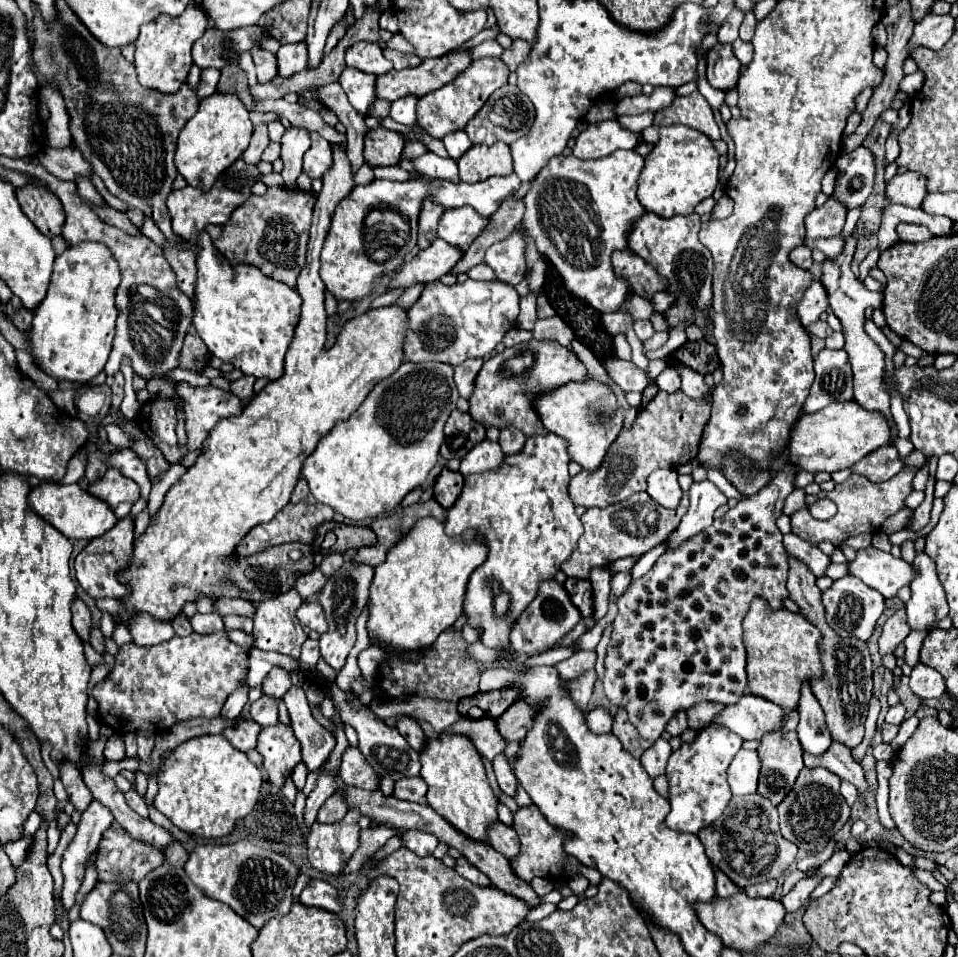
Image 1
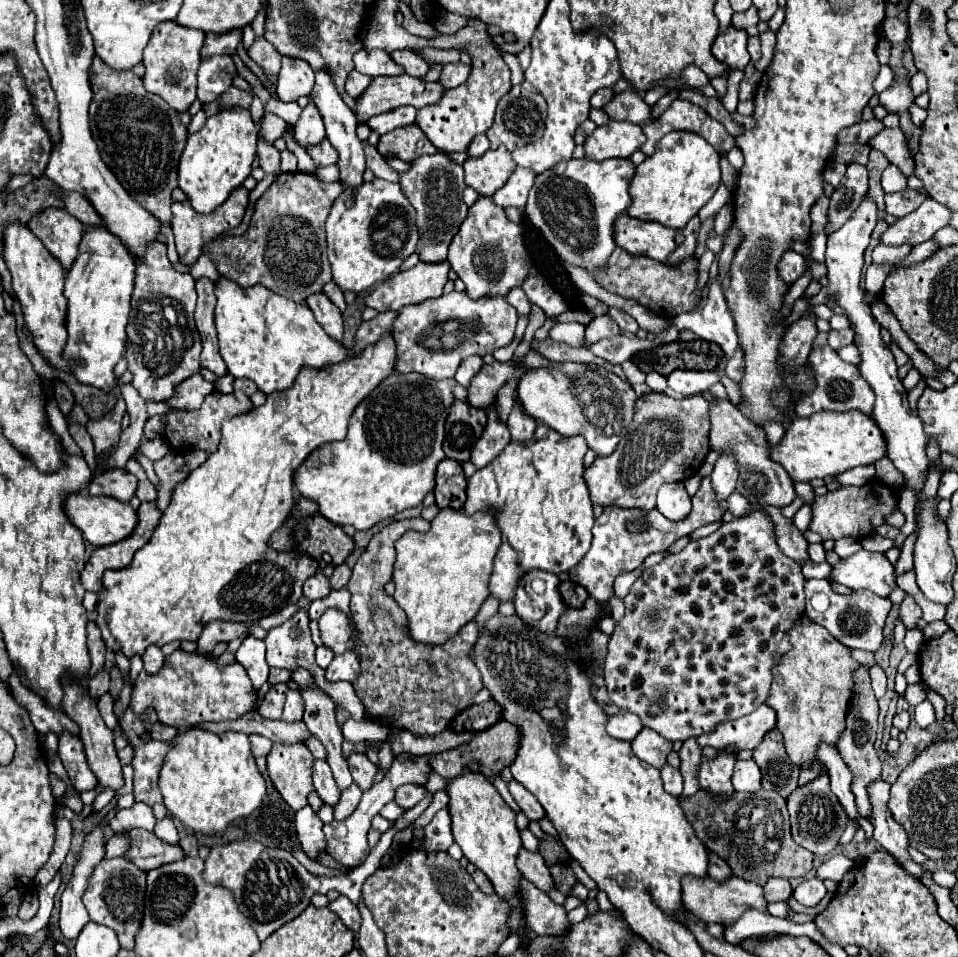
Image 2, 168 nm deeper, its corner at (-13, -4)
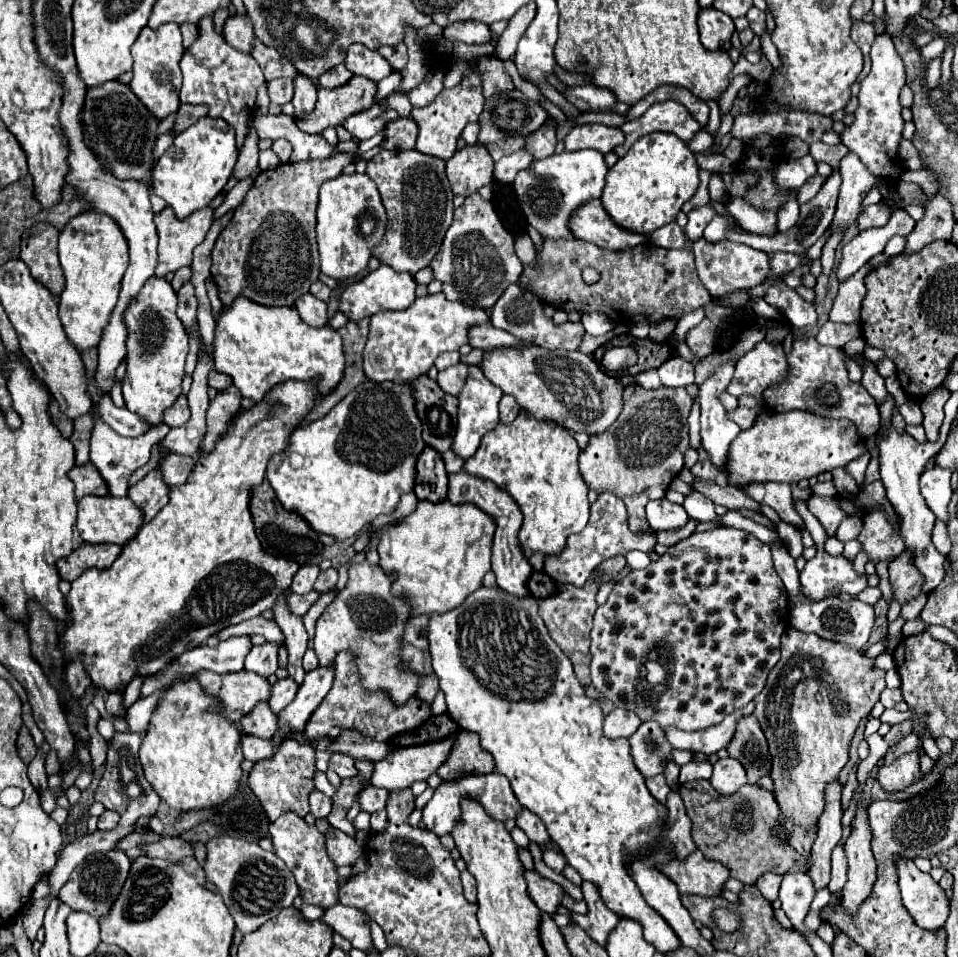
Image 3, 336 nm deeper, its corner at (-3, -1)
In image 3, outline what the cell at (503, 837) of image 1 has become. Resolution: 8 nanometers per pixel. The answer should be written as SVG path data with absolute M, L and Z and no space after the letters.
M526 870L524 876L526 876L526 882L528 882L528 894L534 900L534 904L544 912L548 910L550 914L554 914L558 904L560 904L562 894L564 894L562 886L540 876L536 870Z

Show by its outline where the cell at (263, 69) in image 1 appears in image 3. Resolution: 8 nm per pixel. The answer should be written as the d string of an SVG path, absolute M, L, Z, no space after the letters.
M240 14L228 18L226 24L224 24L224 38L236 50L250 54L252 48L254 48L254 40L256 40L256 34L252 30L250 18L248 16L240 16Z

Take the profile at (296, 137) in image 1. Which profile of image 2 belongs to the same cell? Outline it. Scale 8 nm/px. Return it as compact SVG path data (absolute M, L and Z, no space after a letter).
M312 101L302 109L302 115L298 123L294 125L294 129L296 129L296 141L302 147L316 145L326 137L324 123L320 119L320 111L316 111L316 105Z

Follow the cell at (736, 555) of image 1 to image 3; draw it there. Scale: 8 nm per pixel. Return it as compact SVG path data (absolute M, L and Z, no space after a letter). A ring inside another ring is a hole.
M718 526L714 530L708 532L694 532L692 536L680 540L678 544L670 546L668 552L664 556L660 556L656 562L652 562L648 568L644 570L632 570L628 572L620 582L614 584L608 602L604 606L598 606L596 614L594 614L594 628L592 628L592 646L590 646L590 654L592 654L592 686L608 700L612 700L618 708L626 708L638 714L638 718L642 722L656 722L662 730L666 728L678 728L678 730L686 730L686 732L696 732L696 730L704 730L710 728L718 722L722 722L728 714L732 714L734 710L744 708L748 702L752 702L764 688L766 684L766 676L770 672L770 668L774 668L774 664L780 660L780 636L782 632L786 632L786 622L788 622L790 614L788 614L788 596L786 596L786 588L774 568L772 562L772 550L768 544L762 544L756 536L744 532L744 530L736 530L736 528L726 528L726 526ZM658 650L660 656L668 656L666 662L666 682L664 684L656 684L650 686L644 680L644 664L646 664L646 656L648 652Z

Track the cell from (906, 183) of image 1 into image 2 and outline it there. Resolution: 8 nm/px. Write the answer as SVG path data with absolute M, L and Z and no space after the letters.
M904 189L904 191L898 191L898 193L886 195L884 205L886 205L886 213L894 215L898 219L898 217L904 217L904 215L912 213L914 209L918 209L922 201L924 201L924 195L920 195L912 189Z

